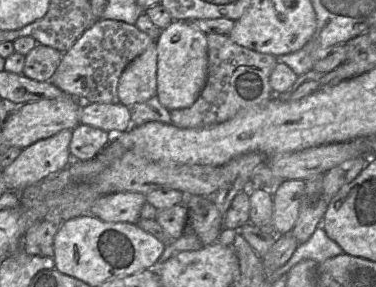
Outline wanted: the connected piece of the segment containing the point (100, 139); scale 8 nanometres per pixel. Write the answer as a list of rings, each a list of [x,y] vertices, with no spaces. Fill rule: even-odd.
[[[79,124],[72,130],[69,151],[73,160],[95,157],[111,140],[112,134],[101,129]]]

